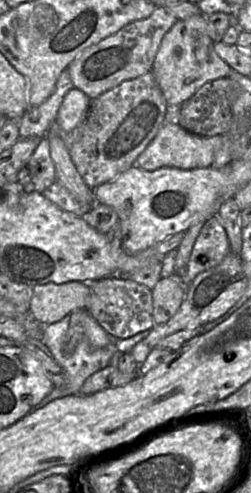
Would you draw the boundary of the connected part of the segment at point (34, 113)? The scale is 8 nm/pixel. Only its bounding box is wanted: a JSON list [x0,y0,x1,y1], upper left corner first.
[18,68,73,138]

